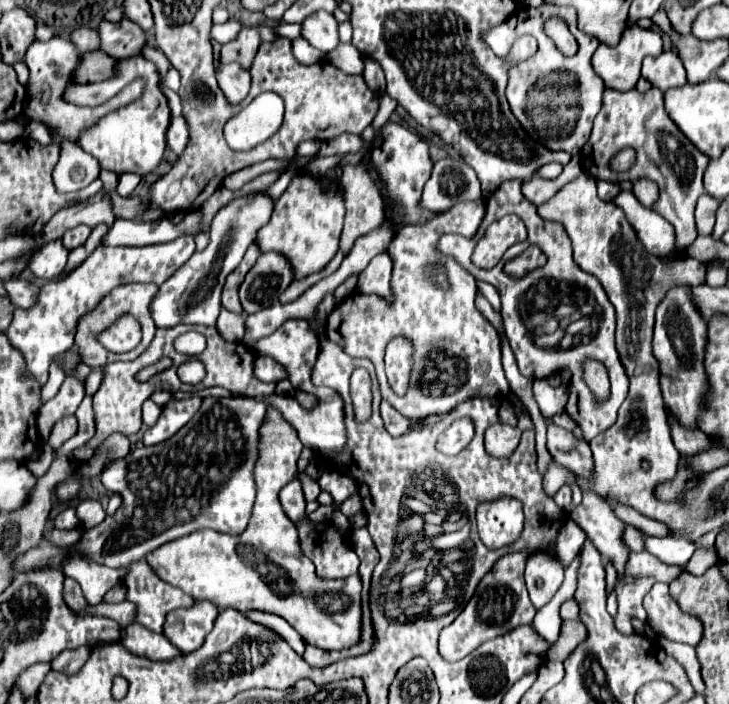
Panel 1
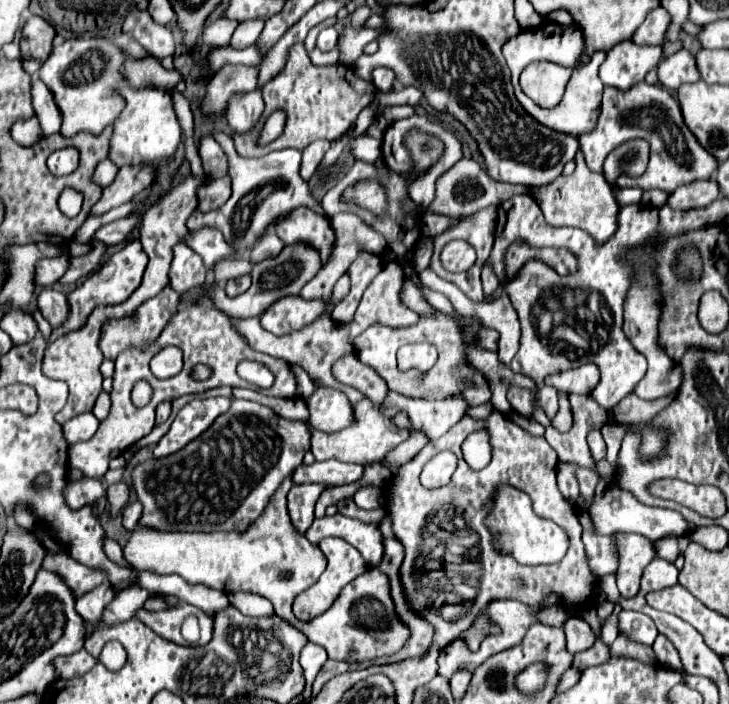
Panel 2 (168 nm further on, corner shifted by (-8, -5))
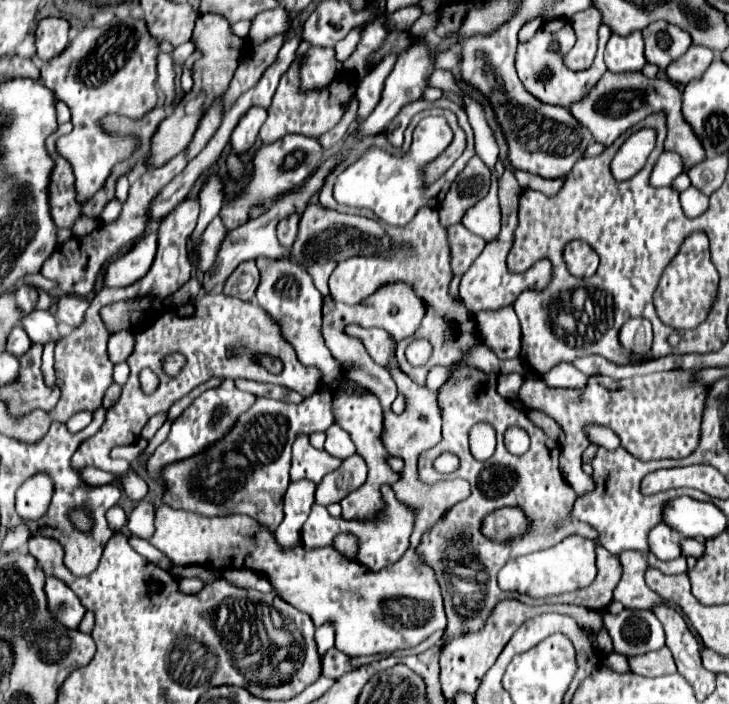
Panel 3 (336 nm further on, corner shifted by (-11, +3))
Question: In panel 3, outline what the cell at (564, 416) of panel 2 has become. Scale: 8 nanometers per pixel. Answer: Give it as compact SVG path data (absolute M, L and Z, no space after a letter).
M593 426L593 428L589 430L589 434L591 434L593 444L599 440L599 446L603 446L603 448L607 448L607 450L615 450L615 448L619 448L619 446L621 446L619 436L615 436L615 434L613 434L609 428Z

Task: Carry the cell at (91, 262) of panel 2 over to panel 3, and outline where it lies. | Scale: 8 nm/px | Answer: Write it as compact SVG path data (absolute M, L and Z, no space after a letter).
M217 98L213 102L213 106L205 112L205 116L201 118L199 122L199 128L189 144L189 148L181 154L177 154L175 158L171 158L167 164L163 164L161 168L149 168L135 184L131 184L131 190L129 190L129 198L127 202L123 204L123 210L121 210L121 216L119 220L115 220L113 224L101 224L95 232L83 236L83 238L69 238L67 242L59 244L55 248L55 252L49 256L49 260L45 260L43 268L41 268L41 274L45 278L51 278L51 280L57 280L59 282L59 288L63 292L67 292L69 296L87 296L93 292L95 288L95 282L99 278L99 272L101 268L125 246L125 244L131 244L135 240L139 240L139 236L143 236L147 224L149 224L149 206L151 206L151 200L163 190L163 186L167 186L179 172L183 172L183 168L187 166L189 160L193 160L201 150L203 146L209 142L209 138L217 132L219 124L223 120L223 108L221 108L221 98Z

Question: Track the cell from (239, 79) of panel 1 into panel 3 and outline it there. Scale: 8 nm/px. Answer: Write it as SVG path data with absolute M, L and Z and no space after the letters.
M251 108L241 118L241 122L237 124L237 128L231 134L231 148L235 154L249 152L255 146L259 128L263 126L265 118L267 118L267 110L263 110L263 108Z

